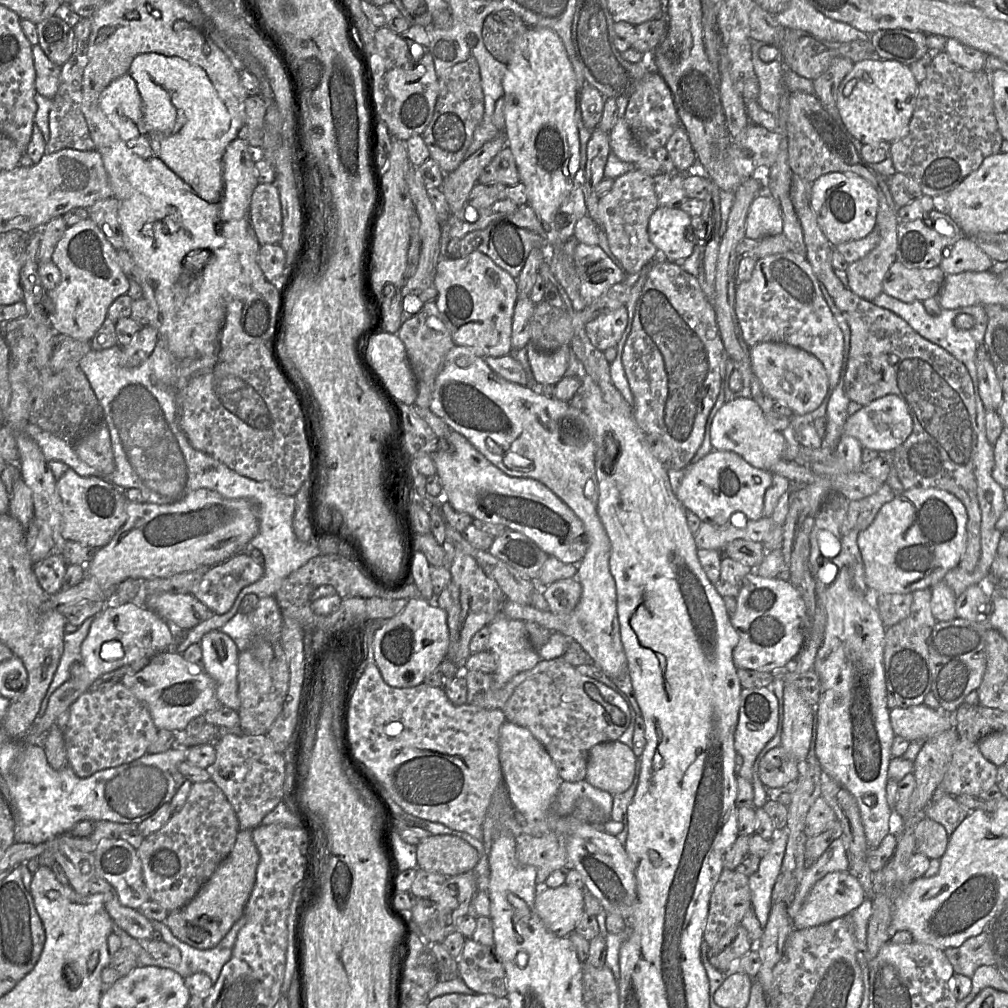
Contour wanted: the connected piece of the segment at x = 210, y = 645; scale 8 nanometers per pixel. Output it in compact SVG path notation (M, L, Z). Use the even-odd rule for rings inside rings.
M219 630L206 633L199 643L202 649L204 671L216 686L219 702L238 711L240 700L237 683L237 660L239 651L234 641Z

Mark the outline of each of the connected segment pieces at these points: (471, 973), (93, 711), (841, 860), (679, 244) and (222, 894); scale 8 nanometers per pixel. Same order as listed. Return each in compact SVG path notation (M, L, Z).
M466 938L462 951L455 960L458 966L459 977L476 994L492 994L497 997L506 997L505 971L494 946L482 945L471 938Z
M121 682L107 689L84 692L69 706L68 711L69 720L64 728L68 764L80 778L90 777L98 771L142 757L158 733L147 707Z
M842 837L834 840L826 851L812 865L805 868L794 898L787 912L791 920L796 916L812 887L825 875L835 871L848 871L847 847Z
M658 207L651 215L648 224L650 241L659 252L662 252L667 261L681 264L688 258L693 250L694 243L687 239L687 230L691 223L691 217L678 207Z
M240 829L232 851L197 895L184 907L168 913L165 923L172 934L181 942L199 950L215 947L244 915L245 906L255 885L259 859L252 830Z

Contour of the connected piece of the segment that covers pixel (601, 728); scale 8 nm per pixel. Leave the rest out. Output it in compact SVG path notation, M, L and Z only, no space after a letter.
M562 657L553 660L555 663L547 670L518 685L502 710L506 721L527 728L544 746L562 781L577 782L585 780L590 749L599 743L618 740L629 725L630 714L624 699L614 689L579 673L576 667L564 662Z

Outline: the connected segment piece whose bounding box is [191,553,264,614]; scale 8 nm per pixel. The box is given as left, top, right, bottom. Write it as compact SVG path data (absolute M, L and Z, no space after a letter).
M238 553L209 567L191 594L213 614L224 614L231 609L239 592L258 581L263 574L263 566L247 553Z

